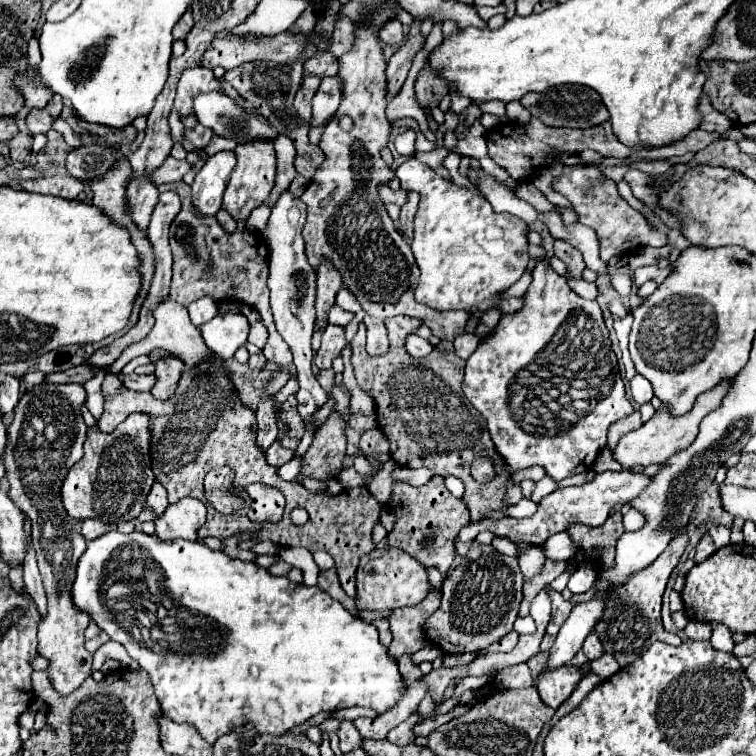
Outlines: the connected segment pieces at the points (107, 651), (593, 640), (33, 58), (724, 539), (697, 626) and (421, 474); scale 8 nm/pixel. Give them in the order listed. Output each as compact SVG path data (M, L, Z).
M107 641L105 645L101 645L93 655L92 671L100 670L105 659L117 659L123 669L139 669L139 663L135 659L129 657L129 653L125 651L125 647L121 647L115 641Z
M595 631L585 639L585 643L583 643L583 651L585 651L585 655L587 655L587 659L589 661L593 661L593 659L599 659L601 655L605 655L605 651L603 651L603 645L601 645L601 641L599 641L599 637L595 635Z
M32 37L28 43L27 58L29 67L36 67L37 63L41 61L39 41L35 37Z
M711 525L711 527L709 527L709 535L713 537L713 543L715 543L717 549L731 543L731 541L729 541L729 535L731 535L731 529L729 529L729 527L723 527L723 525Z
M689 621L689 625L683 629L685 635L693 641L703 641L711 637L711 625L709 623L697 623L697 621Z
M397 466L393 472L393 480L404 481L414 487L419 487L426 484L434 473L427 468L412 469L409 467Z

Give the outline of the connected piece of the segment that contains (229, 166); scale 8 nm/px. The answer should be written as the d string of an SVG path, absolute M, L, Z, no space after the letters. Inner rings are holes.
M221 151L205 161L191 185L193 209L203 217L213 217L221 209L221 197L225 183L235 167L235 153Z

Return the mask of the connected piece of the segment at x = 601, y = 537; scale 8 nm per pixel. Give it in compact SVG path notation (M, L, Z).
M613 513L609 515L609 519L601 525L601 527L585 527L585 525L571 525L567 529L567 533L571 535L571 539L581 547L581 549L593 549L593 547L605 547L601 559L595 563L601 569L609 569L609 565L613 563L615 557L615 543L623 533L623 525L621 525L621 513Z

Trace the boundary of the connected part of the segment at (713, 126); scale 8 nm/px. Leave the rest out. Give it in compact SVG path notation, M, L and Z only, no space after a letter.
M707 95L701 97L699 111L703 113L703 125L701 125L701 129L705 129L705 131L723 133L723 131L729 131L733 127L733 123L729 119L725 119L719 111L713 109L713 105L711 105L711 101L709 101Z

